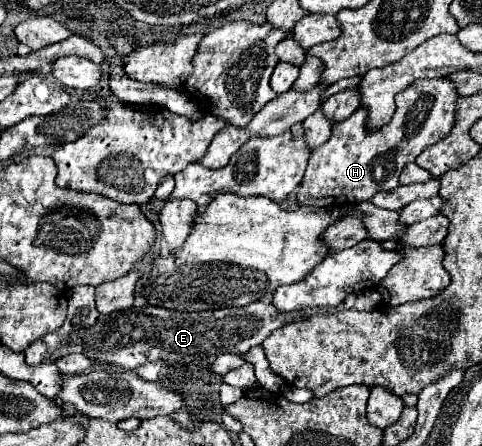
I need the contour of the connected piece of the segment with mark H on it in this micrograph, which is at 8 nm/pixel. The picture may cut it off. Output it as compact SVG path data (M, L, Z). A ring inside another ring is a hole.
M447 77L421 79L419 83L413 83L407 91L401 91L395 97L397 111L395 111L391 123L387 123L379 131L365 129L365 119L367 119L365 109L357 109L349 119L335 123L331 139L323 147L313 151L309 157L305 177L303 177L299 191L297 191L299 205L307 205L307 207L309 205L319 205L319 207L357 205L361 201L369 201L375 191L395 189L399 185L399 175L401 175L403 167L407 163L415 161L423 149L439 143L441 139L445 139L451 133L451 129L457 121L457 99L459 99L459 93L457 93L457 87L451 79L447 79Z

